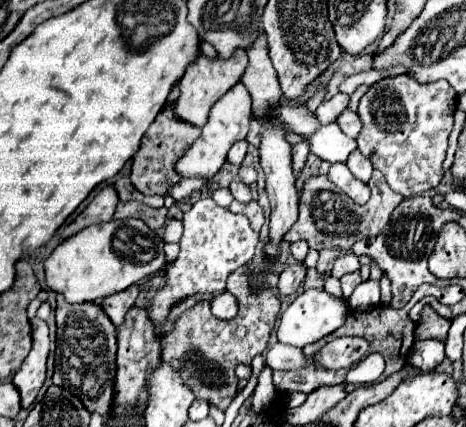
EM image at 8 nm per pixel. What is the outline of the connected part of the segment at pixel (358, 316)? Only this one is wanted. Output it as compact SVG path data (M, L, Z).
M417 290L413 294L411 300L401 310L393 310L389 306L377 306L369 312L357 312L357 310L349 310L347 312L347 320L345 324L335 330L333 334L329 334L331 340L335 338L341 338L341 336L359 336L359 338L365 338L369 342L369 352L379 352L383 358L385 358L385 372L381 376L381 380L387 380L393 372L397 372L399 368L403 368L403 364L407 364L407 356L411 347L413 346L413 332L415 332L415 324L409 320L407 312L420 301L415 298Z

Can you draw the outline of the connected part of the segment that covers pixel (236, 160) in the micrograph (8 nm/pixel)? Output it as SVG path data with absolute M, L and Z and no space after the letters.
M241 140L239 144L235 144L235 146L229 150L227 162L229 162L229 164L235 164L235 166L241 166L241 162L243 162L243 158L245 158L245 152L247 152L247 142Z

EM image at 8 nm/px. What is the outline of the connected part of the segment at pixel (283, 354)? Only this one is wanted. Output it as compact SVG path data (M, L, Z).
M277 342L275 346L271 346L267 350L265 364L271 370L295 370L295 368L301 368L303 364L307 364L307 360L305 360L301 348Z

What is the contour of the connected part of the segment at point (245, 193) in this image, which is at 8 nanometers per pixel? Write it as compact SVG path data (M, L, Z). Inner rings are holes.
M239 176L233 178L229 190L231 190L231 194L235 196L235 200L239 200L239 202L243 202L243 204L247 204L247 202L251 200L251 190L249 190L249 186L247 186Z

